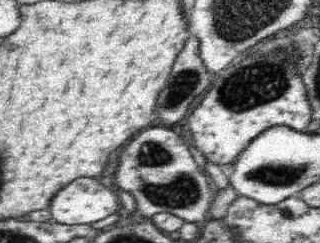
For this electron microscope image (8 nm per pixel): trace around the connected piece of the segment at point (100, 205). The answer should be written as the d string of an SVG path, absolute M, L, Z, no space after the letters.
M85 177L58 190L47 209L58 223L68 225L89 225L121 210L116 187Z

